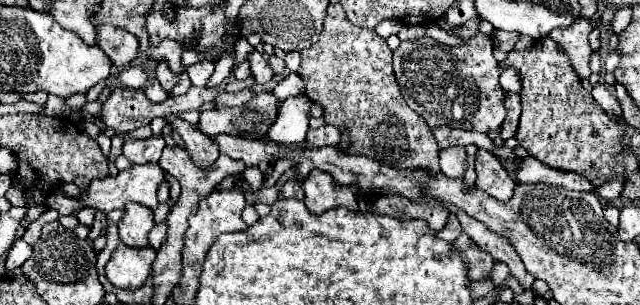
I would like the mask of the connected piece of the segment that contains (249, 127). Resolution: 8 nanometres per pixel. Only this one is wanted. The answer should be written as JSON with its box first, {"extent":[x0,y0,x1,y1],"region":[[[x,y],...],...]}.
{"extent":[197,93,279,139],"region":[[[259,93],[249,103],[241,107],[221,107],[201,111],[197,127],[207,137],[217,137],[221,133],[261,139],[273,125],[279,109],[279,99],[273,93]]]}

